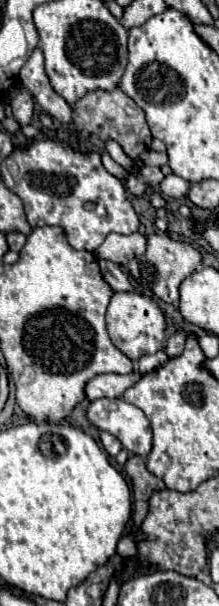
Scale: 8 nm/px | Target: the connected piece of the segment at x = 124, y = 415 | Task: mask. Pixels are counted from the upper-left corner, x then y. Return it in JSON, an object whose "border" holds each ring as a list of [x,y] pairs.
{"border":[[[101,398],[87,406],[87,420],[109,434],[113,434],[129,452],[147,456],[151,452],[151,424],[147,416],[123,398]]]}

